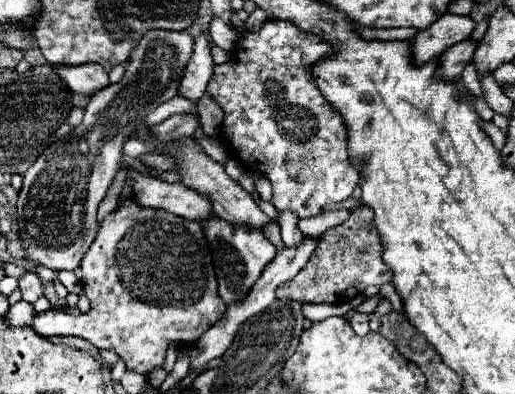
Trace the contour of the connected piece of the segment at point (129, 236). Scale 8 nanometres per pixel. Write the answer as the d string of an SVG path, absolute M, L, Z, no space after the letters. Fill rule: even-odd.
M132 196L122 200L118 208L102 220L96 240L82 258L80 268L84 272L82 288L90 300L90 310L74 316L52 308L36 316L32 328L40 332L40 336L78 336L96 348L112 350L124 360L128 372L148 376L150 370L164 364L170 344L186 346L188 342L200 340L226 312L226 304L218 296L218 282L202 224L156 208L142 208ZM170 302L176 302L176 310L168 310Z

